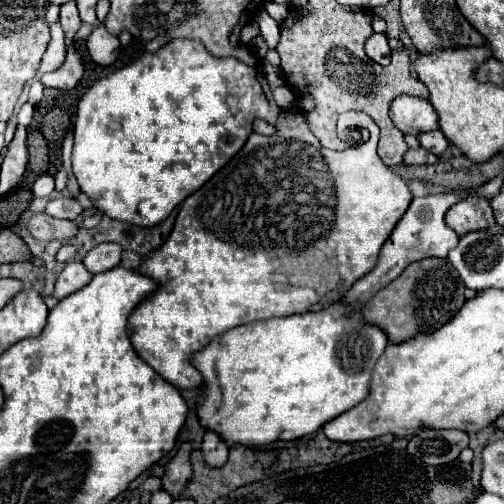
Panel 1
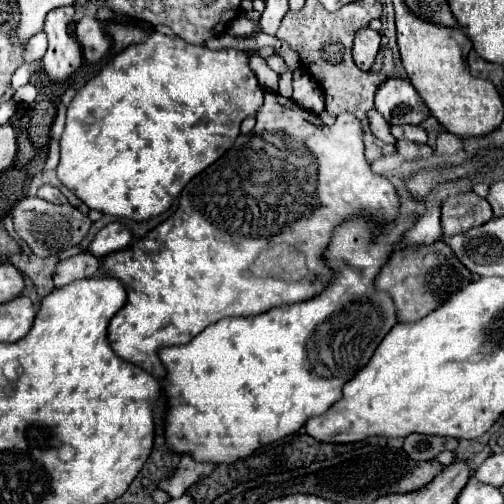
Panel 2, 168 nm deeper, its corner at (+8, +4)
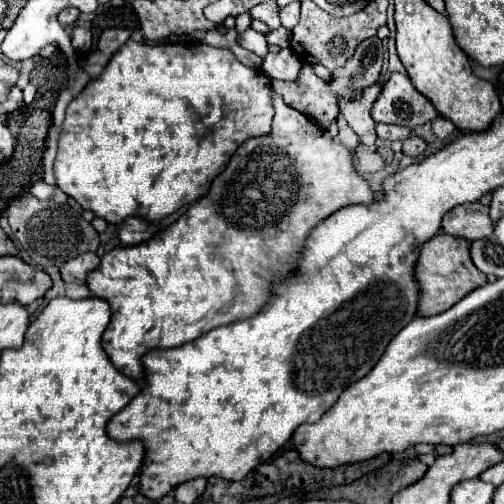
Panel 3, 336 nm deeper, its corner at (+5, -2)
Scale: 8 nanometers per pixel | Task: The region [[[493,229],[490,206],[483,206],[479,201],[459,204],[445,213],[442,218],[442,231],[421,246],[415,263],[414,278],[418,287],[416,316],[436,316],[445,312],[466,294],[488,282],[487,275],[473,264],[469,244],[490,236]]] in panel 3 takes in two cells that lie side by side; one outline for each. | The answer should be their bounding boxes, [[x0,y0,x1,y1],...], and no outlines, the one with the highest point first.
[[442,201,493,243],[414,232,488,316]]

